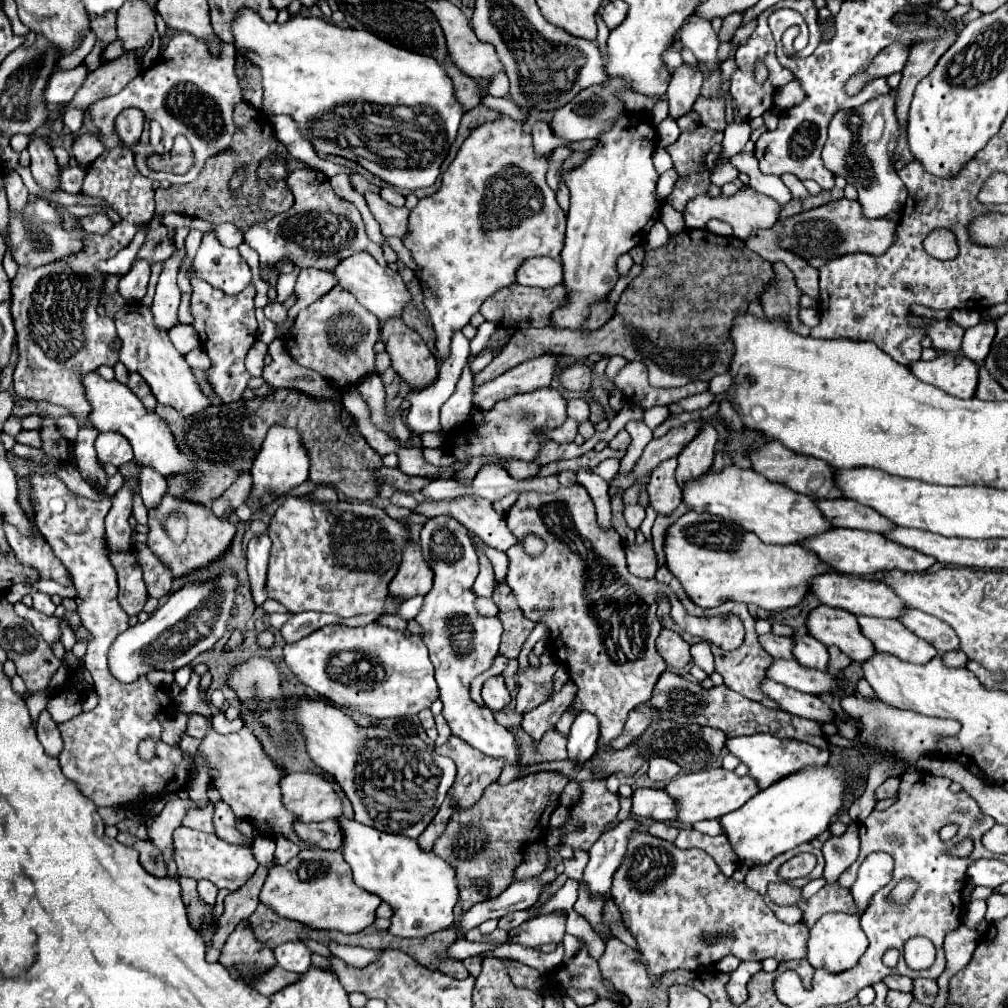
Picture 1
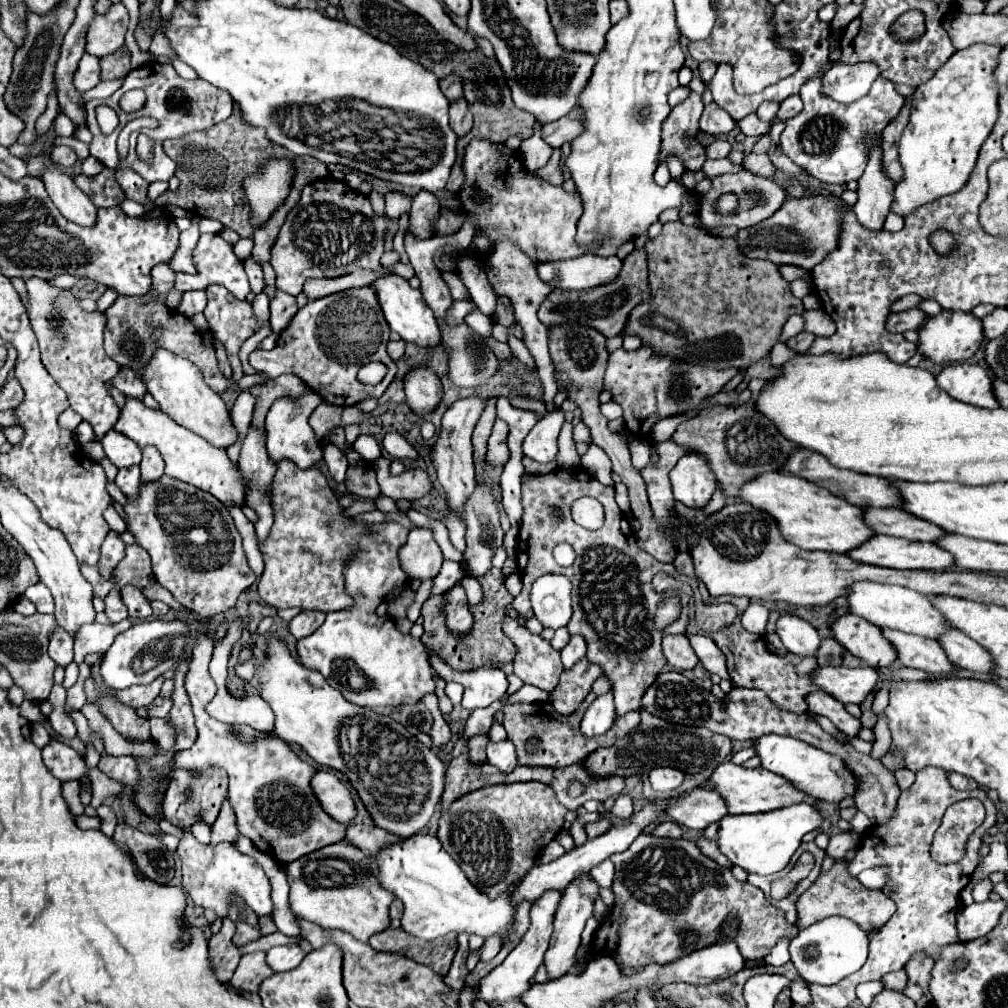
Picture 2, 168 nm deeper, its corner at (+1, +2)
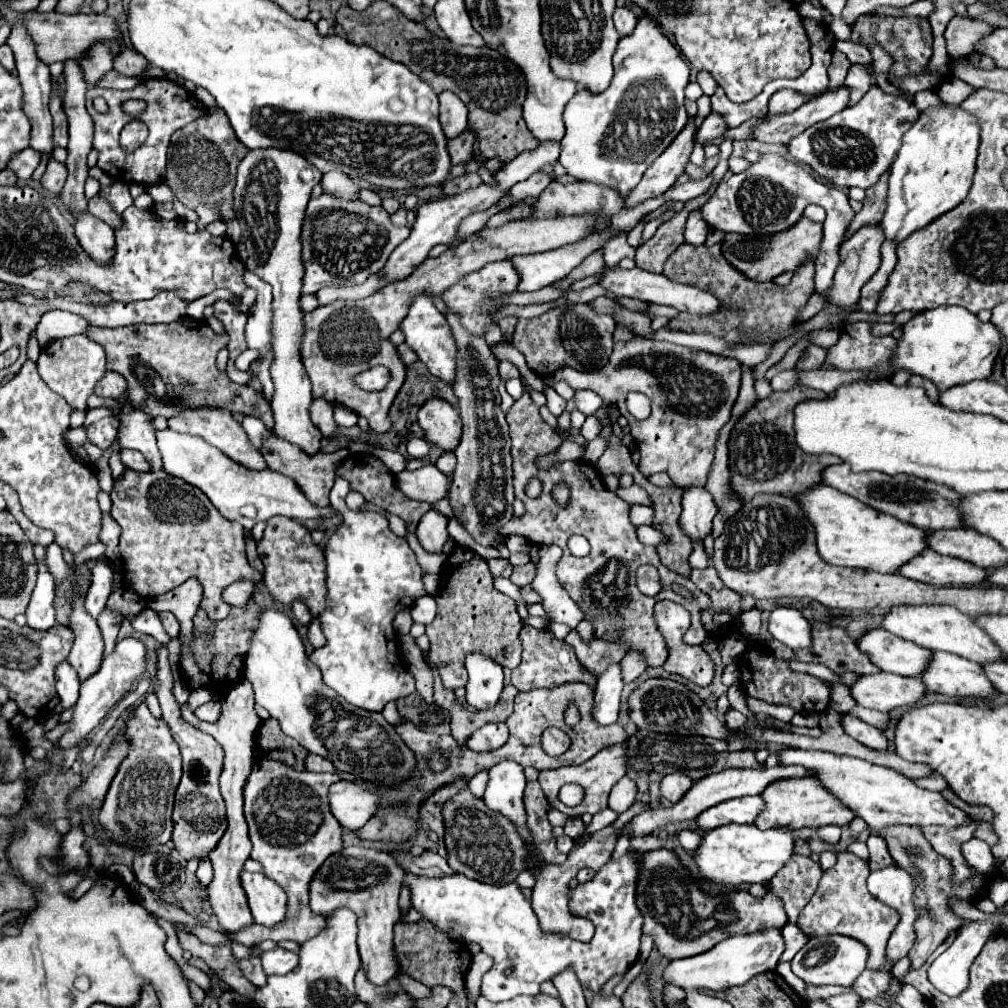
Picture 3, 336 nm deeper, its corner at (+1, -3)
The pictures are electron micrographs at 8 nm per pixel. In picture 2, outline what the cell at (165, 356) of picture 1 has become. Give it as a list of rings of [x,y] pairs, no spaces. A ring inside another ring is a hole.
[[[158,350],[152,356],[150,364],[142,370],[142,376],[144,376],[142,380],[148,392],[160,404],[160,410],[168,414],[174,422],[196,432],[198,436],[202,436],[206,442],[210,442],[216,448],[226,450],[228,446],[236,444],[238,430],[232,424],[230,410],[226,408],[220,394],[216,394],[214,390],[206,386],[206,382],[202,380],[202,372],[198,372],[198,368],[190,364],[190,360],[178,358],[174,352],[168,352],[168,350]]]

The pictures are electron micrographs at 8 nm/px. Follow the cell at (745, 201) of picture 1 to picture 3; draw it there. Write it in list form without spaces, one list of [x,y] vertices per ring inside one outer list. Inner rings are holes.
[[[648,13],[638,17],[636,29],[618,41],[610,87],[602,93],[582,89],[564,109],[566,135],[560,141],[562,153],[558,161],[566,173],[578,181],[614,189],[626,199],[652,161],[674,141],[682,125],[686,125],[684,87],[688,85],[688,77],[690,67],[662,33],[660,23]],[[648,83],[656,83],[656,89]],[[632,93],[634,101],[626,101],[626,95],[630,97]],[[664,95],[668,95],[668,101],[662,101]]]

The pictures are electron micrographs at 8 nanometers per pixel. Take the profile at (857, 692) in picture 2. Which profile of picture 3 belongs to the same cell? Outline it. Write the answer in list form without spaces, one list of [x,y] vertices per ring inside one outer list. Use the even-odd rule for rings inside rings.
[[[892,673],[862,675],[850,685],[850,695],[858,705],[884,713],[894,707],[914,707],[920,703],[924,693],[926,687],[916,677]]]

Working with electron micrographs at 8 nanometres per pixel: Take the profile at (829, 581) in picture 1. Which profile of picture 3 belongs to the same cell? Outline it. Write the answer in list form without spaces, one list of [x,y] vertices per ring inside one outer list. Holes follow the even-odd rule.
[[[894,605],[886,615],[882,615],[882,629],[902,639],[908,639],[924,649],[954,653],[976,663],[1004,659],[998,647],[990,643],[990,637],[986,637],[986,633],[978,629],[978,625],[974,625],[974,619],[958,613],[958,609],[950,605]]]

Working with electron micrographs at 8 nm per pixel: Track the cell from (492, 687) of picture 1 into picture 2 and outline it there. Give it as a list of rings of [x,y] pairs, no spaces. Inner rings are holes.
[[[432,656],[432,666],[436,672],[446,680],[460,682],[464,686],[464,698],[462,706],[466,710],[476,710],[476,708],[486,708],[494,700],[502,698],[508,688],[506,674],[500,668],[476,668],[470,672],[454,672],[450,670],[438,656]]]

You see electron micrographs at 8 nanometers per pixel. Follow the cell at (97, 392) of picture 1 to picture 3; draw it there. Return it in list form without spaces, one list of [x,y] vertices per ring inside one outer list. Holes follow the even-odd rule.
[[[158,429],[156,439],[164,461],[164,471],[198,487],[226,519],[240,523],[244,529],[252,529],[258,521],[268,521],[274,515],[286,515],[294,519],[324,519],[336,513],[332,507],[314,507],[290,477],[270,469],[254,471],[238,465],[220,449],[210,447],[202,437],[176,433],[172,429]]]

